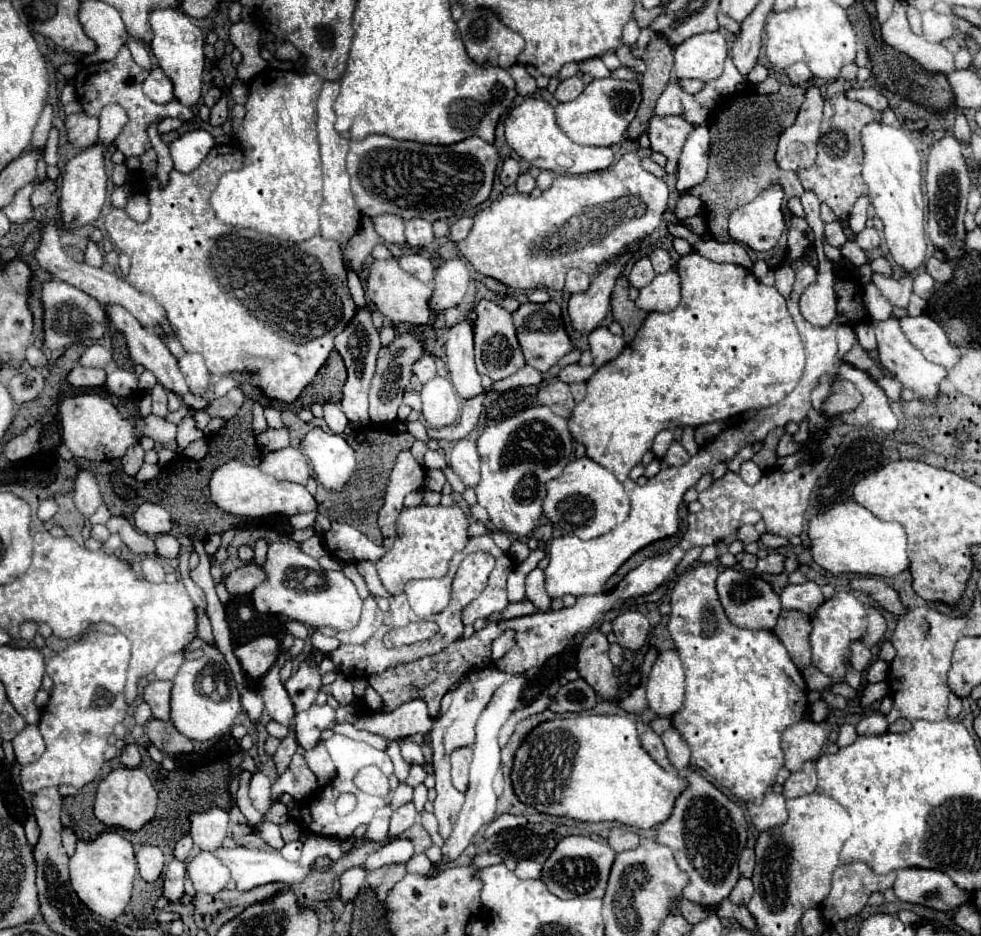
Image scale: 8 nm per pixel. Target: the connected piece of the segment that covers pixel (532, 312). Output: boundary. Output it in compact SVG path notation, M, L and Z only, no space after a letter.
M553 300L547 304L525 302L511 316L513 316L513 324L517 330L517 340L521 344L523 356L527 364L537 368L539 372L547 372L559 358L563 358L573 350L573 344L565 332L565 324L561 318L561 306L557 302Z

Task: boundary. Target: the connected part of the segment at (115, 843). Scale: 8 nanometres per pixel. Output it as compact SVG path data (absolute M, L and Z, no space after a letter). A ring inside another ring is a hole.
M105 832L93 842L79 840L77 850L69 862L69 874L71 874L71 886L81 898L81 902L89 906L89 910L93 910L95 914L115 920L125 912L125 906L131 898L133 878L137 874L133 846L117 832Z

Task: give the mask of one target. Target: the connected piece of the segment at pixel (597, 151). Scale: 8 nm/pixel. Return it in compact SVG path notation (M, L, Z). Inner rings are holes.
M525 98L519 106L515 106L505 118L505 138L507 144L531 166L545 168L559 174L585 174L595 170L605 170L613 164L615 156L611 148L597 148L597 146L581 146L567 138L555 124L553 106L545 100Z

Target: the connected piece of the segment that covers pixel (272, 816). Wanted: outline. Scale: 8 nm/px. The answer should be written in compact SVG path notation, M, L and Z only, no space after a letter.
M275 802L275 804L271 806L271 810L265 814L265 820L271 820L271 822L275 822L275 824L287 822L287 806Z

